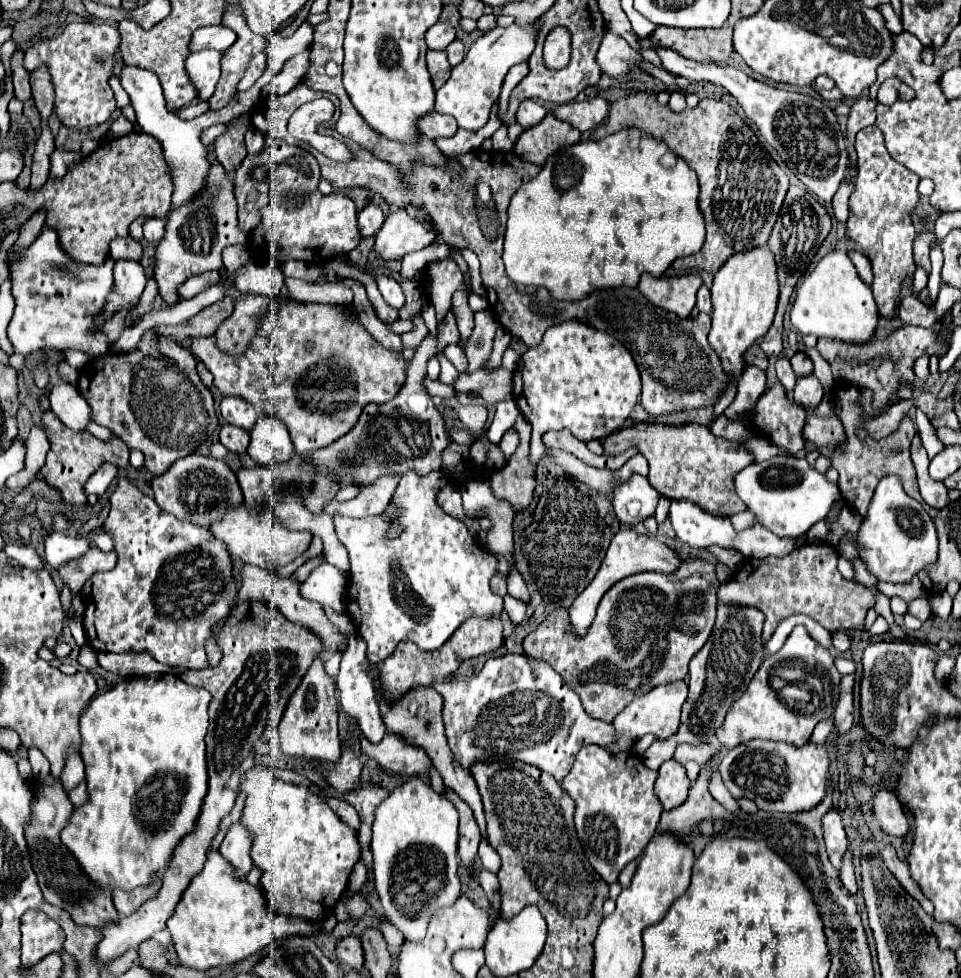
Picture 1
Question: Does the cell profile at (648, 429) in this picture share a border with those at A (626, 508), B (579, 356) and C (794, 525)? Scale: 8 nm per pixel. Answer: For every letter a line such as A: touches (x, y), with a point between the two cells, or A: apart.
A: touches (652, 485)
B: touches (615, 430)
C: touches (735, 490)

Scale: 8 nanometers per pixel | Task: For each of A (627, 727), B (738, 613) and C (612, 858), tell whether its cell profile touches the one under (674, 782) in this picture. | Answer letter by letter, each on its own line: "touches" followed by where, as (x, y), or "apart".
A: apart
B: touches (663, 762)
C: touches (656, 793)

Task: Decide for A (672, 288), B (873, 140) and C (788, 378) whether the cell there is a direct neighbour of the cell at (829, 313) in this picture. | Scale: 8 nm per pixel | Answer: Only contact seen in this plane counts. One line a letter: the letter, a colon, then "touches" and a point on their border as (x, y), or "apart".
A: apart
B: touches (875, 300)
C: apart

